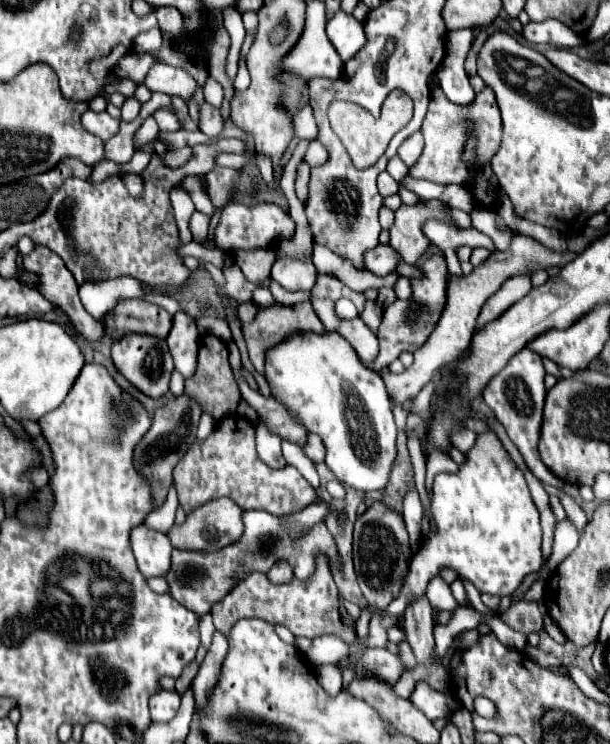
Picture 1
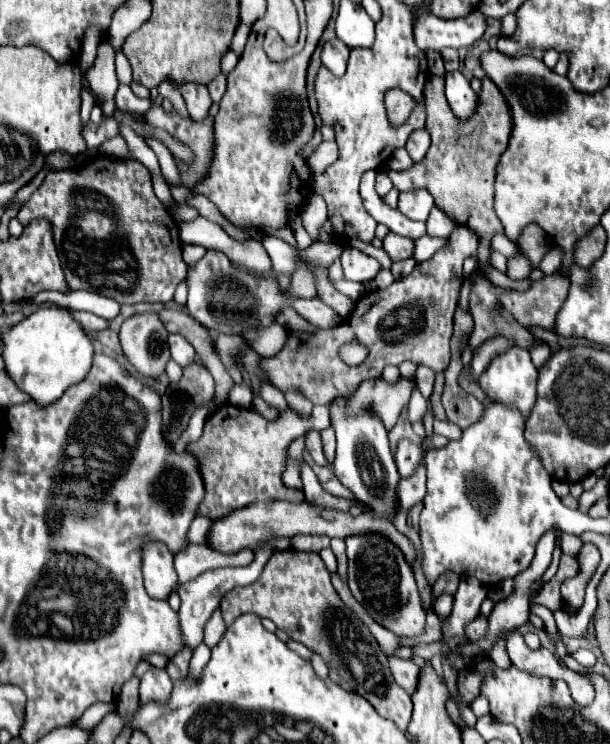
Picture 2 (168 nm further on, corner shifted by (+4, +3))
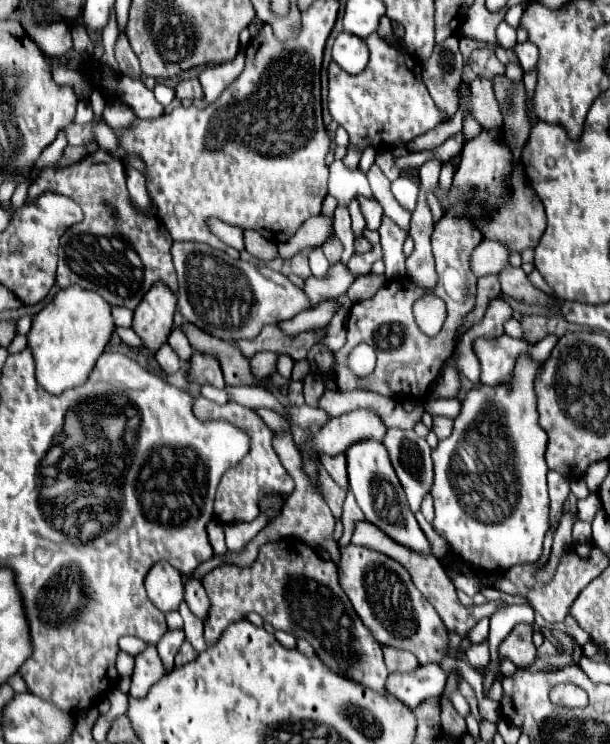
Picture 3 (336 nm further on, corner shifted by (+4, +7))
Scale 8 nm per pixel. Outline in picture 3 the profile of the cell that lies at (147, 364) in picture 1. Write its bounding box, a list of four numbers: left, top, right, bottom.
[133,282,177,352]

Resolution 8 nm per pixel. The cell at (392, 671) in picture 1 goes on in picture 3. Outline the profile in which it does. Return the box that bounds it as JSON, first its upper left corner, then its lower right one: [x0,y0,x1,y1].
[387,664,447,708]

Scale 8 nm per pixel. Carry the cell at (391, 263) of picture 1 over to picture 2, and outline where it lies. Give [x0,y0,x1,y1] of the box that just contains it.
[341,250,381,282]

